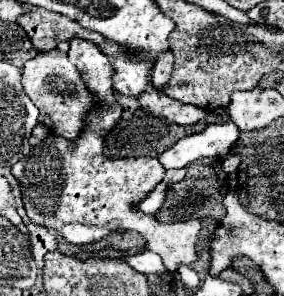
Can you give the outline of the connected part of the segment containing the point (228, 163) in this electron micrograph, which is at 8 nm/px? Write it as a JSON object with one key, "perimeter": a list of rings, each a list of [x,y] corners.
{"perimeter":[[[231,149],[228,153],[228,157],[225,157],[225,159],[222,161],[222,169],[224,169],[224,172],[228,175],[233,175],[237,173],[236,170],[238,170],[240,164],[240,157],[234,153],[234,151]]]}

